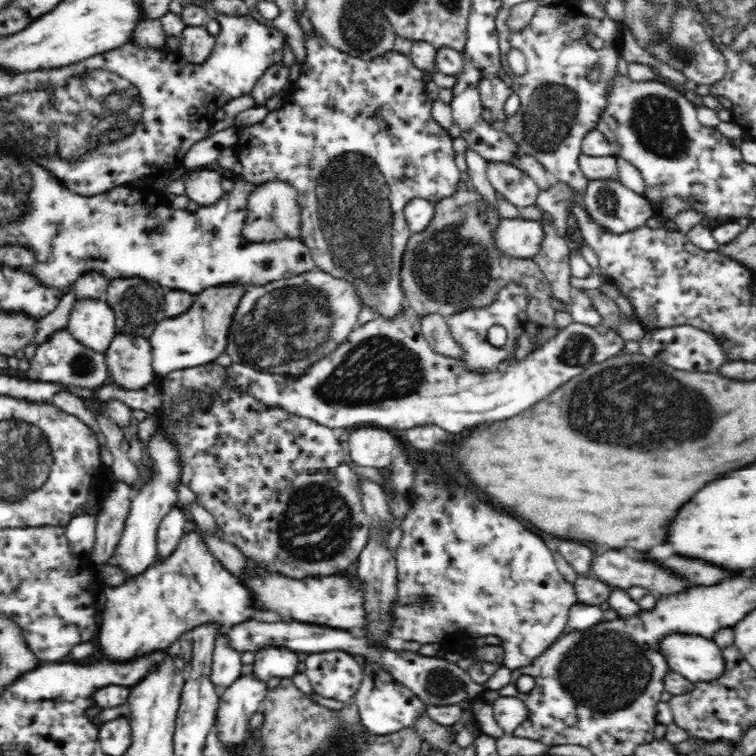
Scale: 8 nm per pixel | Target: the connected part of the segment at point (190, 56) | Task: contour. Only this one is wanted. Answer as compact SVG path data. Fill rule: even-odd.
M205 26L185 27L179 40L180 56L192 64L202 64L211 55L215 45L215 36Z

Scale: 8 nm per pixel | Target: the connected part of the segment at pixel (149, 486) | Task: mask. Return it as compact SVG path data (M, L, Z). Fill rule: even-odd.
M152 434L145 445L145 452L147 452L147 457L150 457L152 468L149 470L152 474L149 481L137 491L137 495L132 499L131 509L125 520L120 540L113 551L118 566L132 577L144 572L156 562L158 558L157 530L160 521L172 508L176 507L178 491L175 488L178 483L181 483L180 470L176 470L176 453L172 454L172 445L168 446L168 442L160 438L160 434Z

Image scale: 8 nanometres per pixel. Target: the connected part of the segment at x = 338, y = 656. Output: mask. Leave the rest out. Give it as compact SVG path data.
M343 650L324 651L324 654L309 654L304 664L304 673L315 693L343 703L352 702L364 673L354 655Z

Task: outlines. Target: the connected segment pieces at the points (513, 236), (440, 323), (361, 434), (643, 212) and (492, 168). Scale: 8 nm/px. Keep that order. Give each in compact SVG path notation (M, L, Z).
M535 215L524 219L518 216L500 220L492 235L498 241L498 248L504 253L532 259L542 247L544 229Z
M440 314L427 315L421 318L422 336L426 338L430 347L441 356L462 359L463 348L451 336L446 318Z
M378 428L349 430L347 448L352 462L358 466L385 467L396 453L398 438Z
M619 179L589 180L583 199L584 209L586 209L588 215L601 227L605 227L609 231L615 231L616 234L622 234L624 231L631 231L636 227L644 226L646 220L654 215L648 199L625 187Z
M489 162L486 172L490 184L516 207L531 210L541 191L533 178L508 163Z

